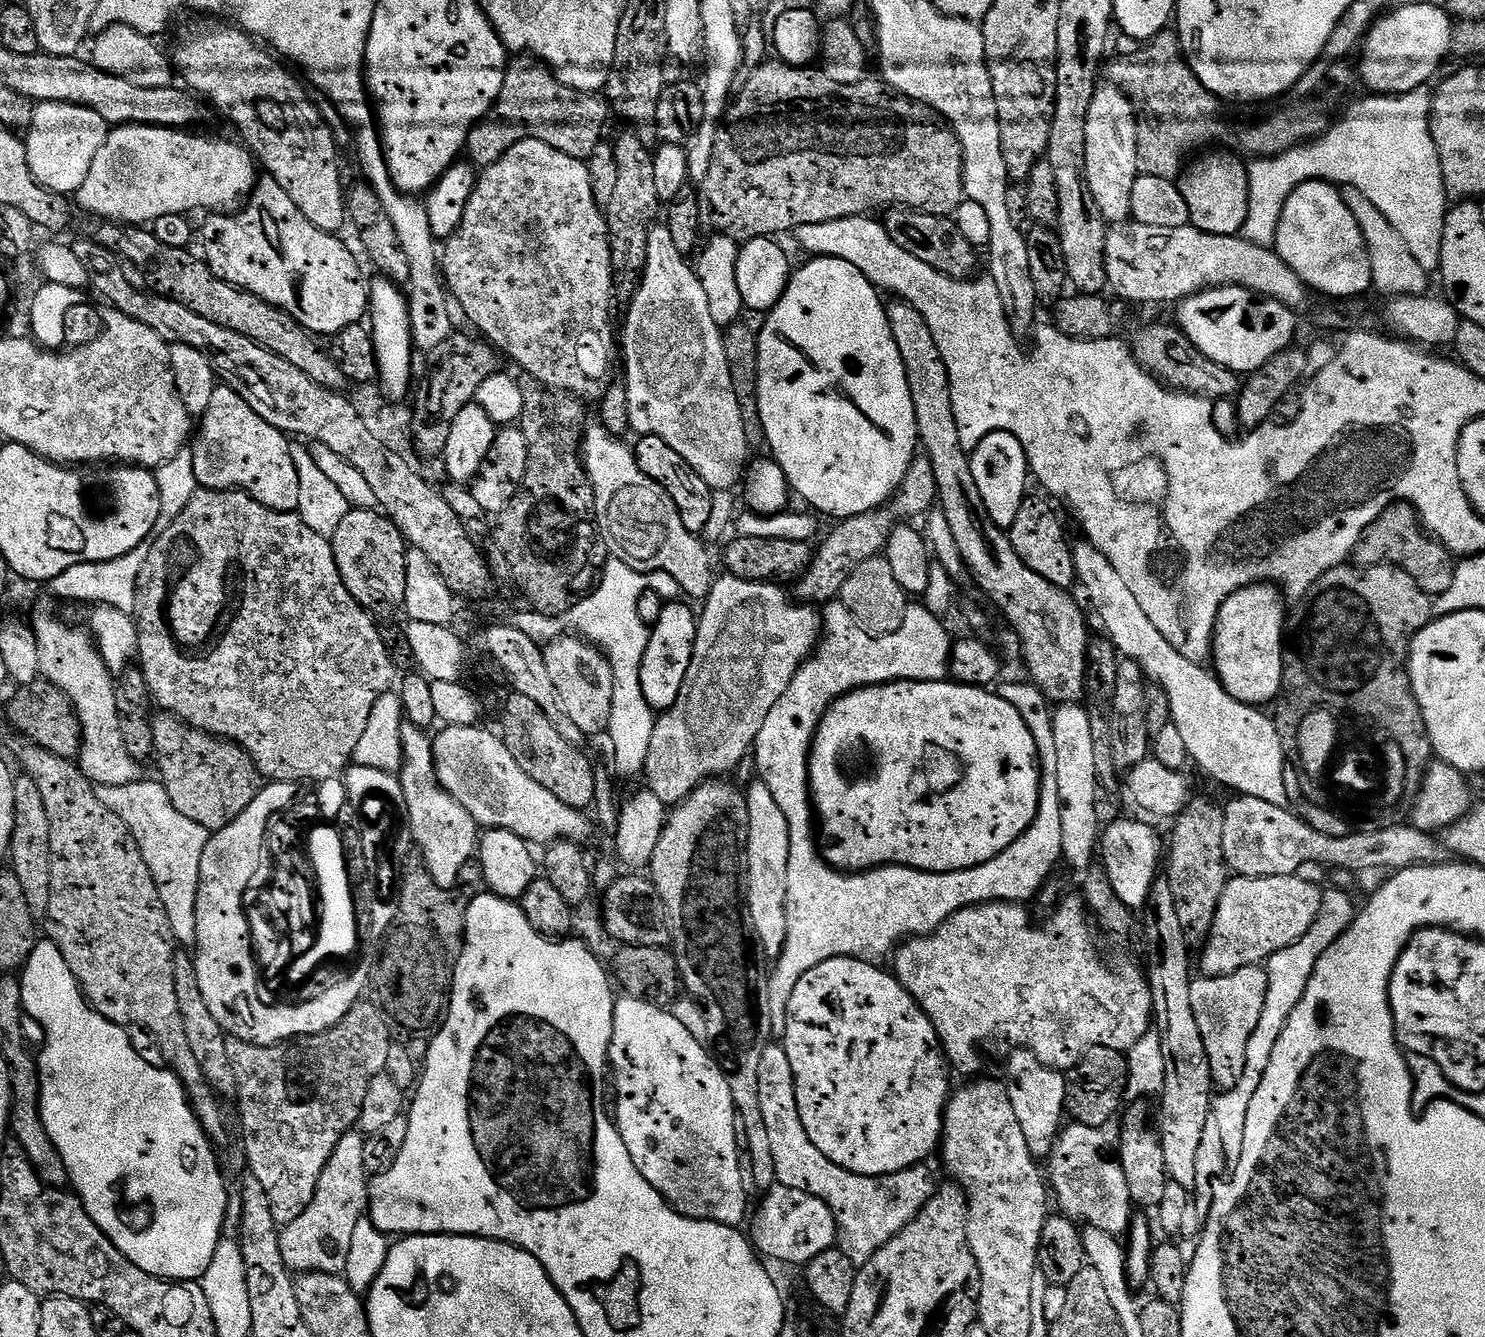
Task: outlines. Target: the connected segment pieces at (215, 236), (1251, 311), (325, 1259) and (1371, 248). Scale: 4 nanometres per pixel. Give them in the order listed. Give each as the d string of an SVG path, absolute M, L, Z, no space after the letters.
M267 174L261 175L253 183L243 204L241 212L212 214L204 224L202 259L215 276L281 308L317 338L337 336L346 330L346 326L361 323L369 315L369 281L364 281L364 272L355 254L339 240L339 235L323 232L314 226L314 222L306 222L306 214L294 206L290 194L286 194L286 190L282 190L282 186L278 186L278 182Z
M1205 288L1179 301L1178 327L1194 342L1196 349L1208 360L1221 364L1237 374L1251 374L1270 358L1293 343L1296 320L1293 309L1267 300L1245 288Z
M359 1130L344 1135L342 1142L334 1146L334 1154L330 1154L330 1162L326 1170L322 1170L322 1178L318 1178L310 1206L306 1206L306 1210L302 1210L302 1215L294 1218L294 1222L283 1225L280 1234L282 1258L293 1273L343 1273L346 1258L350 1258L354 1226L365 1219L368 1207L370 1176L364 1170L365 1139L364 1133Z
M1341 187L1340 197L1344 199L1346 206L1354 214L1354 222L1358 222L1362 230L1362 238L1366 242L1370 258L1372 288L1380 291L1384 298L1425 295L1429 291L1430 273L1414 259L1414 254L1410 254L1402 234L1398 234L1398 230L1394 230L1394 226L1386 222L1386 214L1382 214L1382 210L1378 210L1378 206L1374 206L1374 202L1370 202L1370 198L1366 198L1362 190L1357 188Z

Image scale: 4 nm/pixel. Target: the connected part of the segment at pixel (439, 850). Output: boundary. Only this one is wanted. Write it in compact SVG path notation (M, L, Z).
M428 734L420 740L416 753L405 751L404 763L399 770L400 794L408 810L407 835L420 847L422 867L443 888L455 889L473 863L478 852L478 828L472 823L472 816L464 806L455 800L436 777L436 763L432 753L433 737Z

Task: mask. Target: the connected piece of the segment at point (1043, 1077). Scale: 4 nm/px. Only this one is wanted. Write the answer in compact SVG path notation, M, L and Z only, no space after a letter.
M1016 1050L1011 1055L1006 1077L1010 1106L1014 1106L1014 1114L1022 1125L1022 1134L1026 1137L1030 1154L1035 1158L1046 1158L1052 1152L1056 1137L1060 1135L1066 1120L1064 1103L1068 1082L1065 1073L1046 1066L1033 1052Z

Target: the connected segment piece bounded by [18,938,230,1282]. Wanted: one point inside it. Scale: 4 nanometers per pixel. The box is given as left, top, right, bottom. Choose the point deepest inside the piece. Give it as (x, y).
(136, 1155)

